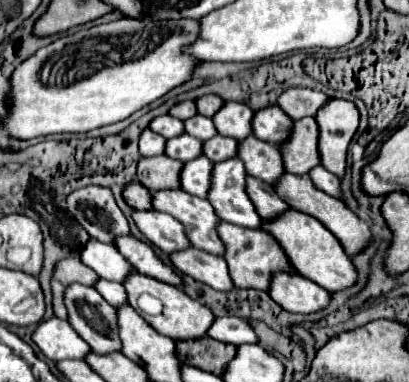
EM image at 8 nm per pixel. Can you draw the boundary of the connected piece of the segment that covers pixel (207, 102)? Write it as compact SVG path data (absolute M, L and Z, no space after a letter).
M204 95L204 97L196 99L196 105L198 105L200 115L214 117L220 111L220 107L224 105L224 101L220 97L216 97L216 95Z

